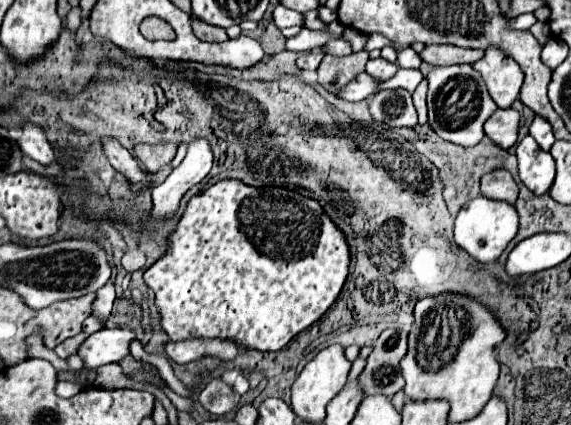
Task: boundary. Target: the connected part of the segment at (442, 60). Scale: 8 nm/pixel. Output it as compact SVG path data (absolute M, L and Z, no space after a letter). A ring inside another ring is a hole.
M426 46L418 56L432 66L452 66L452 64L472 64L474 60L480 60L482 50L468 50L458 46Z

